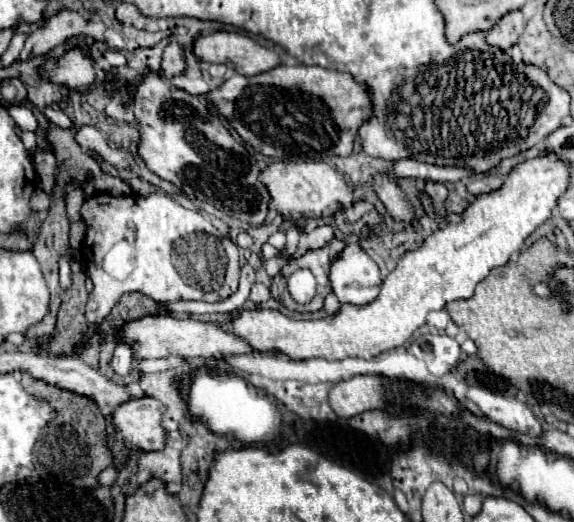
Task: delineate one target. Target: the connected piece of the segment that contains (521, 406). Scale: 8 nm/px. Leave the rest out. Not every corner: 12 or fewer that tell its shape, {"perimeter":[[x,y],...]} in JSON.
{"perimeter":[[470,387],[484,417],[506,429],[542,435],[542,419],[516,397]]}

